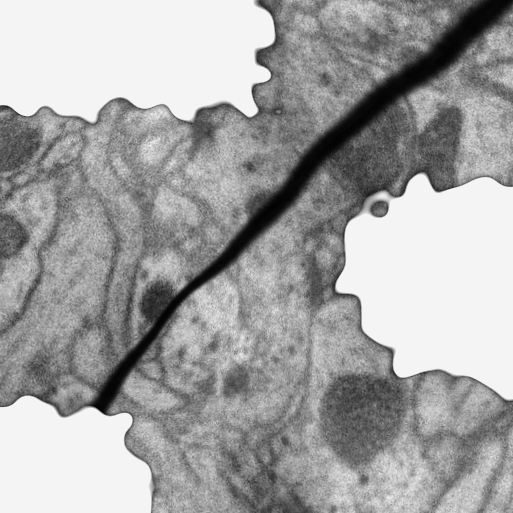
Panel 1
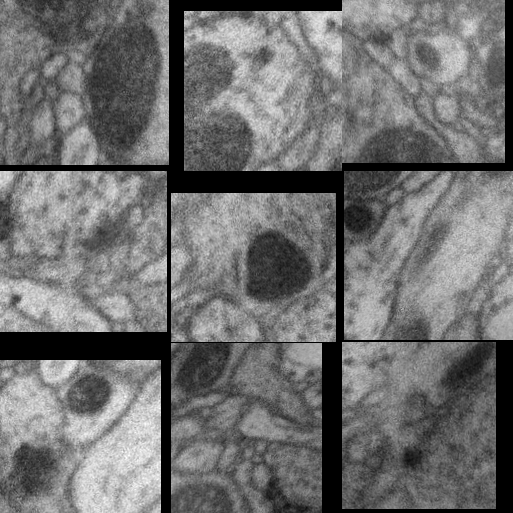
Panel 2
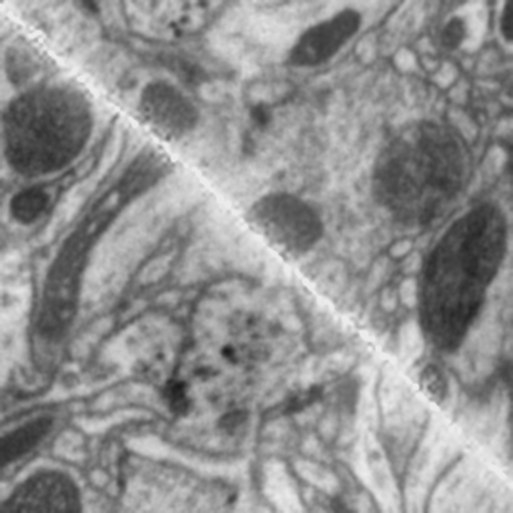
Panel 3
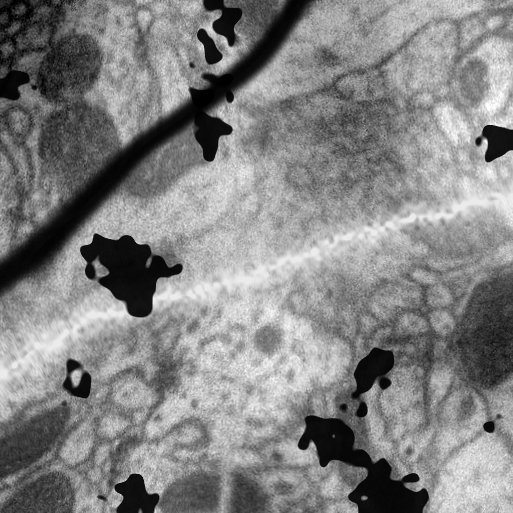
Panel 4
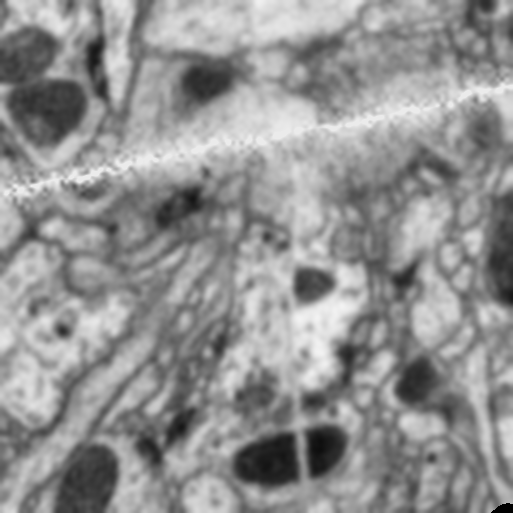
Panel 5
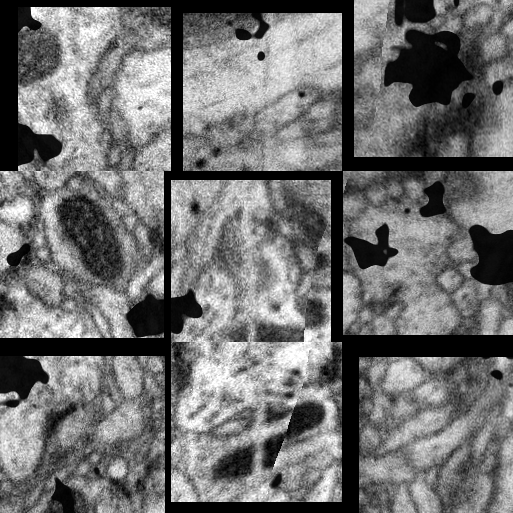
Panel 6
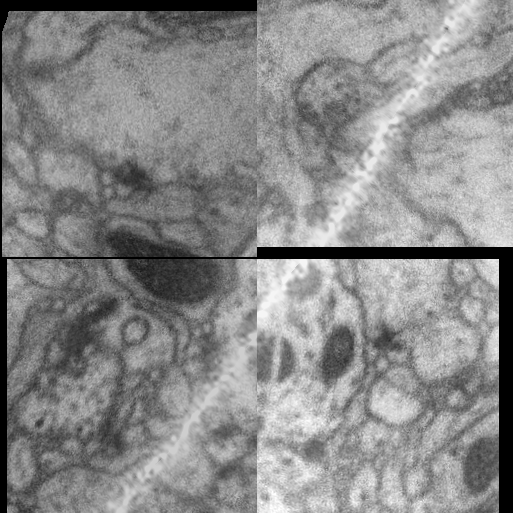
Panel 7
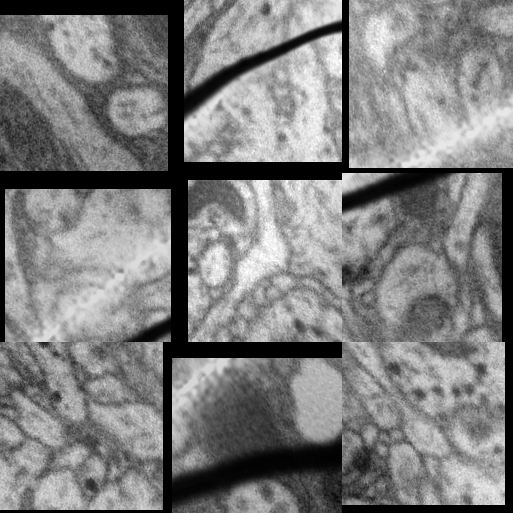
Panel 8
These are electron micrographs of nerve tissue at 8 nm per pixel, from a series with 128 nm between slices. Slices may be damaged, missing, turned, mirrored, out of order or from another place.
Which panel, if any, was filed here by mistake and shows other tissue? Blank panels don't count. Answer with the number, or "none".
8

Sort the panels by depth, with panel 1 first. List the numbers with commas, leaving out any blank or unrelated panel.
1, 2, 3, 4, 5, 6, 7

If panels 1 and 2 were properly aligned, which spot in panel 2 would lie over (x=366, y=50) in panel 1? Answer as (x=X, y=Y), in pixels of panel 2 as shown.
(x=372, y=33)

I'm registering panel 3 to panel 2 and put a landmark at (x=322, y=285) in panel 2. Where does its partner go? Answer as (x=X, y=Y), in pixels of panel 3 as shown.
(x=328, y=242)

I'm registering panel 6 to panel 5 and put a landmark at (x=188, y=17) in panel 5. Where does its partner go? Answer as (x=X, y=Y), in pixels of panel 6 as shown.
(x=208, y=79)

